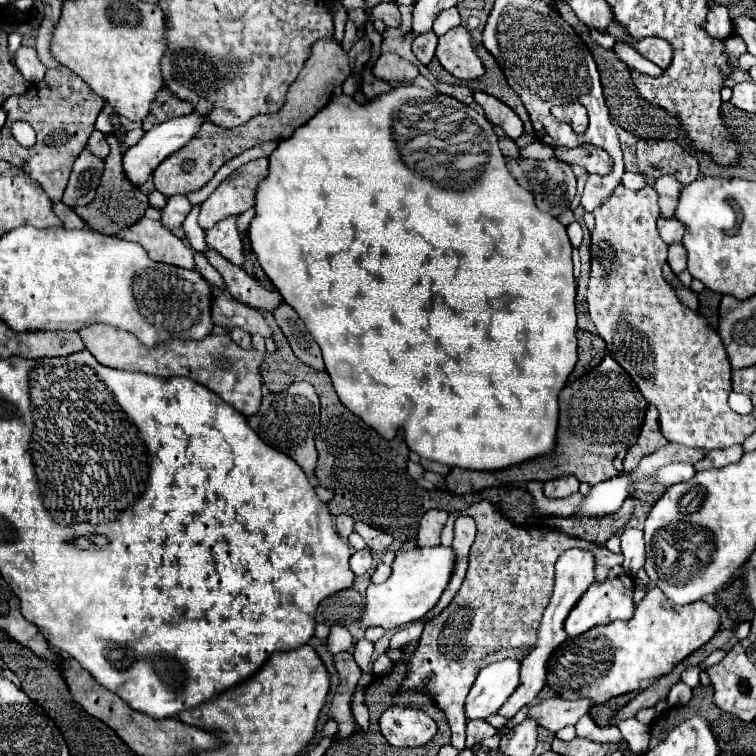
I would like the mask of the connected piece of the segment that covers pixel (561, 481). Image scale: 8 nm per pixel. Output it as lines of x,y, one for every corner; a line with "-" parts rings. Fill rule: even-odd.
574,475
568,477
556,477
544,483
544,495
548,499
560,499
560,497
570,497
572,493
578,491
578,479

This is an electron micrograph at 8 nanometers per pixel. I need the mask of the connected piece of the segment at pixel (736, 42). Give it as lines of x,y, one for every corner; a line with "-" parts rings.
738,33
730,35
730,37
724,41
724,45
726,45
726,55
728,55
732,61
746,53
746,43
744,43
744,39
742,39

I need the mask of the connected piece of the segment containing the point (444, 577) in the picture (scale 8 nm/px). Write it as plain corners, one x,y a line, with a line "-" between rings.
412,547
406,551
398,551
392,575
388,581
380,585
368,585
366,591
366,605
360,617
360,625
368,627
382,627
382,629
398,629
400,625
414,623
422,619
440,599
444,593
450,575
454,569
454,551
452,547

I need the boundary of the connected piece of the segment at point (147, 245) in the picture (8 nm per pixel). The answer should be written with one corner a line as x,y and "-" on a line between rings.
142,217
142,219
138,219
138,223
130,225
128,229
118,231
116,237
140,243
152,261
176,265
182,269
196,267
194,257
192,257
192,249
188,249
180,237
166,231
160,221
152,221
148,217

